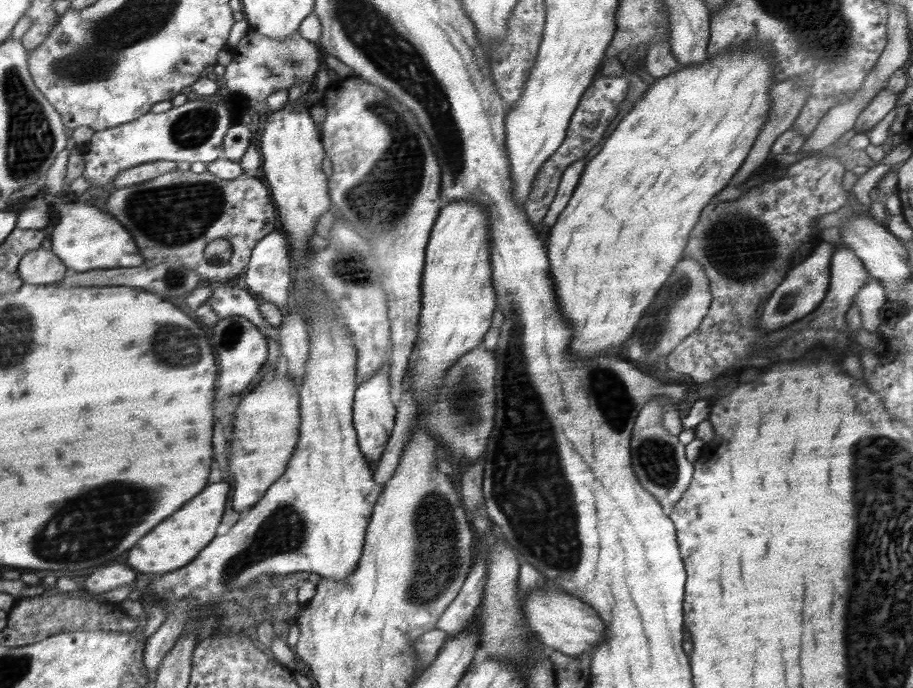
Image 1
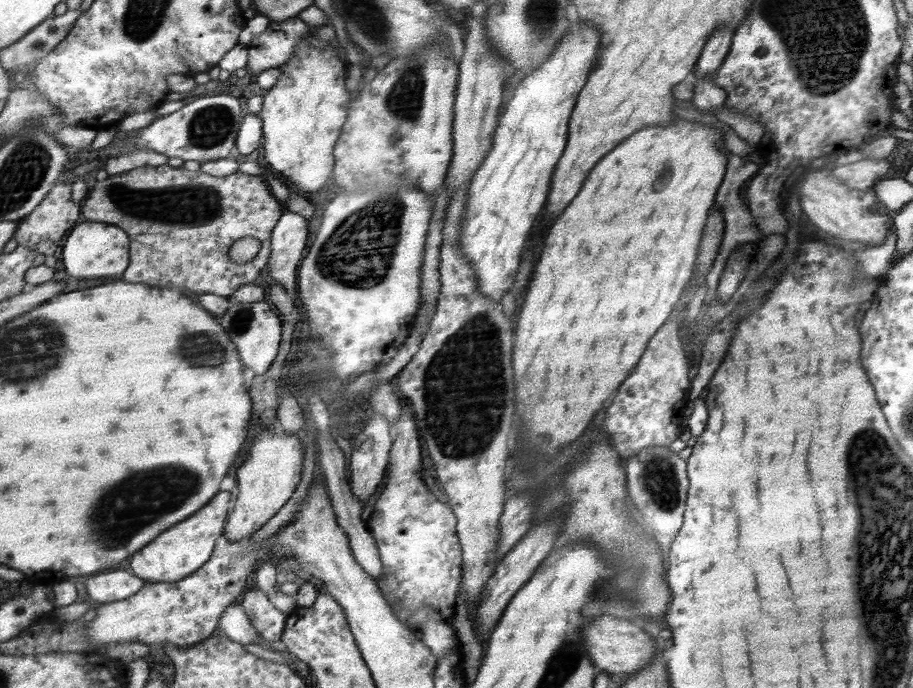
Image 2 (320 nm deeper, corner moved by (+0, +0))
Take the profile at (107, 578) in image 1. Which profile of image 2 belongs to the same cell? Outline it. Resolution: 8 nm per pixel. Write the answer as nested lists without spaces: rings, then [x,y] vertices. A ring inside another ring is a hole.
[[[112,570],[88,576],[86,594],[99,603],[113,603],[136,594],[143,586],[144,579],[128,570]]]

